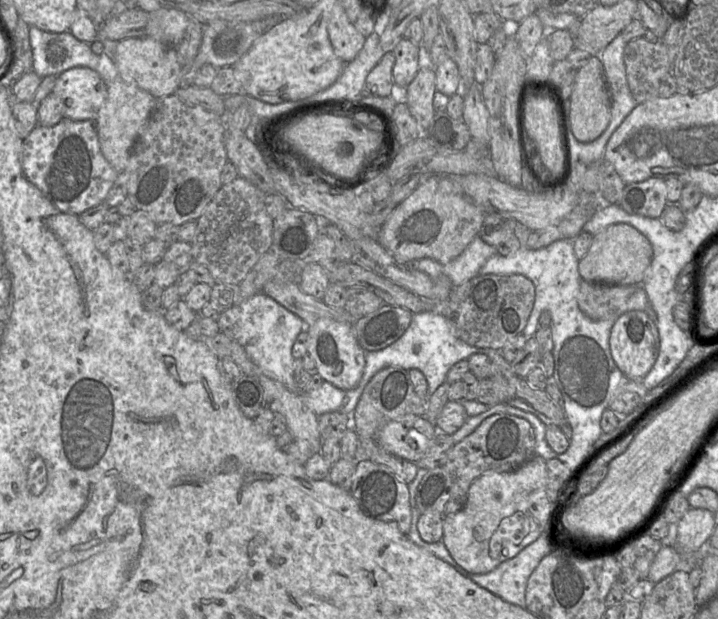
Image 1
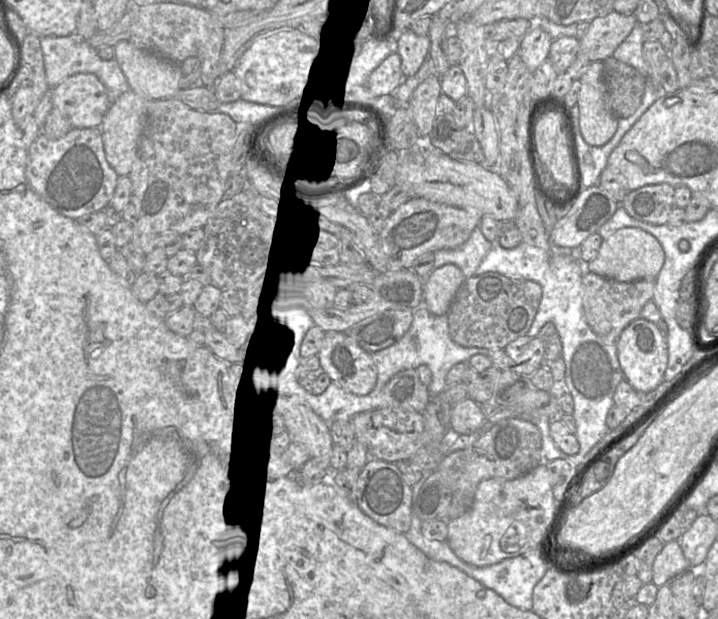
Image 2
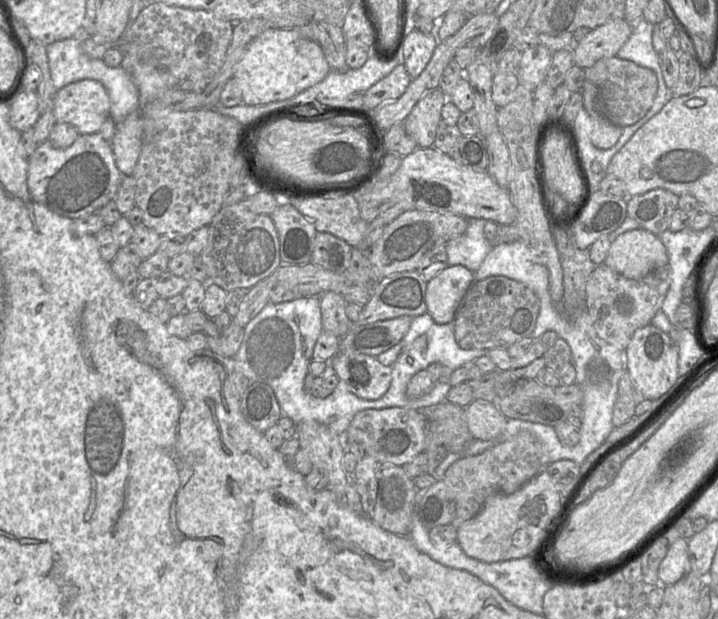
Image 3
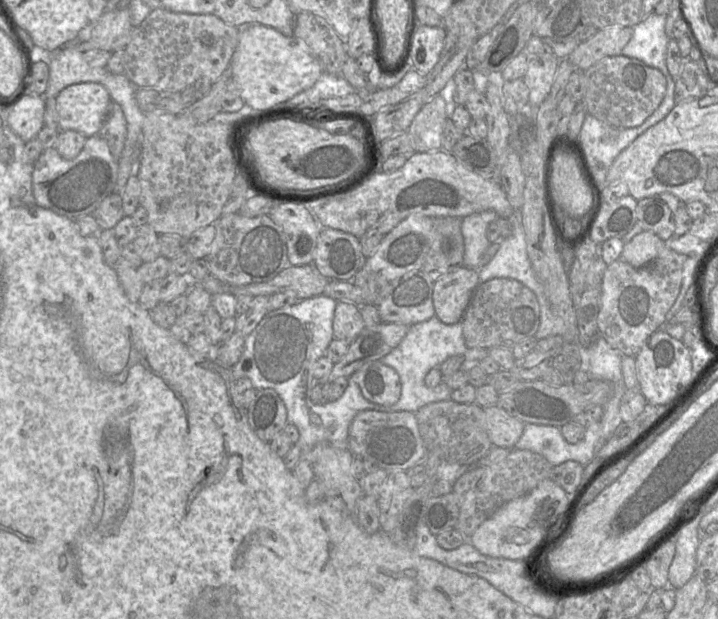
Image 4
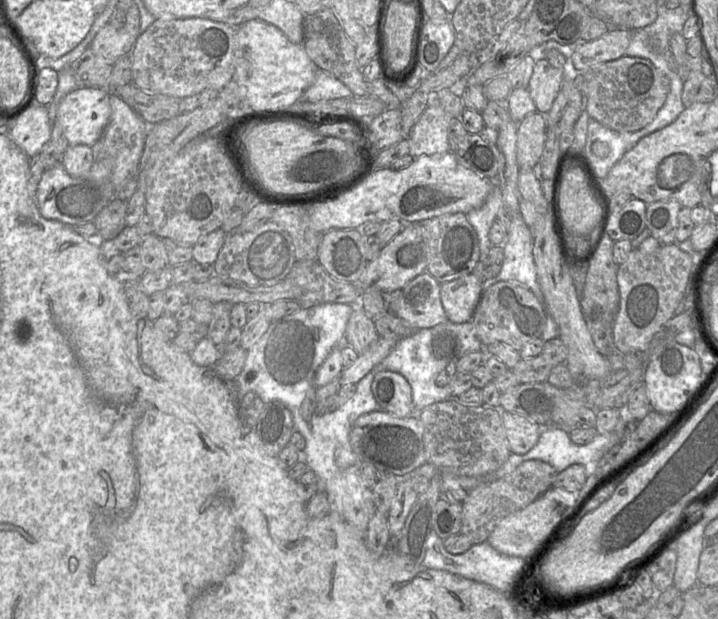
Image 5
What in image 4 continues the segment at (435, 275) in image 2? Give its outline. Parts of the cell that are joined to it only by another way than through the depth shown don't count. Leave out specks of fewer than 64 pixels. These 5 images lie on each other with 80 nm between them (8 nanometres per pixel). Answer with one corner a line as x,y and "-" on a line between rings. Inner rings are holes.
464,265
439,277
434,282
432,296
435,316
448,325
461,322
479,283
478,269

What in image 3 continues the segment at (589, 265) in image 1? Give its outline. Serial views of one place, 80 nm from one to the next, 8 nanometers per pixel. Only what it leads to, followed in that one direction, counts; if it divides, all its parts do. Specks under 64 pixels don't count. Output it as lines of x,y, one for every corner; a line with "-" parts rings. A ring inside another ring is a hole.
644,229
630,230
612,241
602,265
627,279
641,279
656,269
667,267
668,254
658,236

